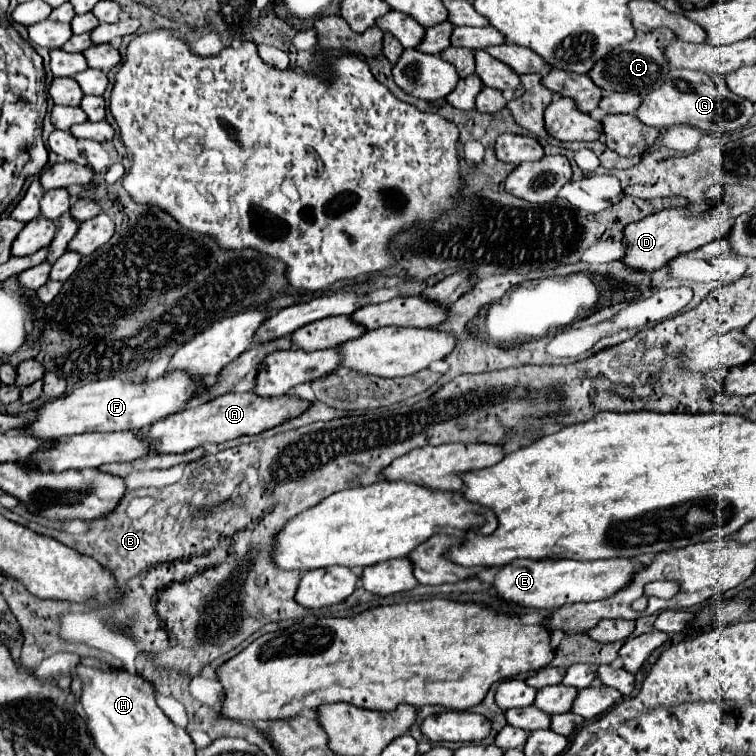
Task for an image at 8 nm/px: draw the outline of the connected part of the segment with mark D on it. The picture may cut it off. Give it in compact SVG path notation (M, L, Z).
M719 202L709 214L705 216L691 216L687 214L687 206L683 208L669 208L657 214L651 214L643 218L641 222L633 222L625 228L623 242L625 242L625 254L621 262L635 270L635 272L655 272L663 268L669 260L673 260L679 254L697 250L699 246L715 240L715 238L725 238L729 234L731 222L729 222L729 208Z

